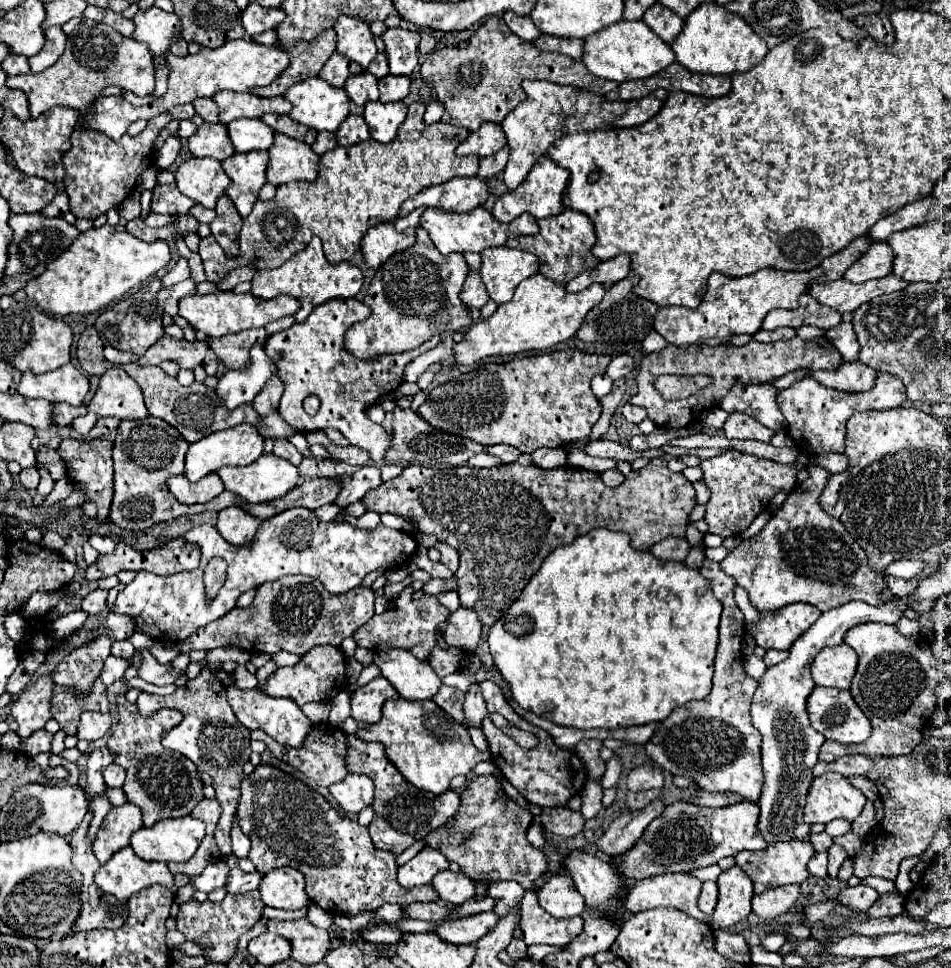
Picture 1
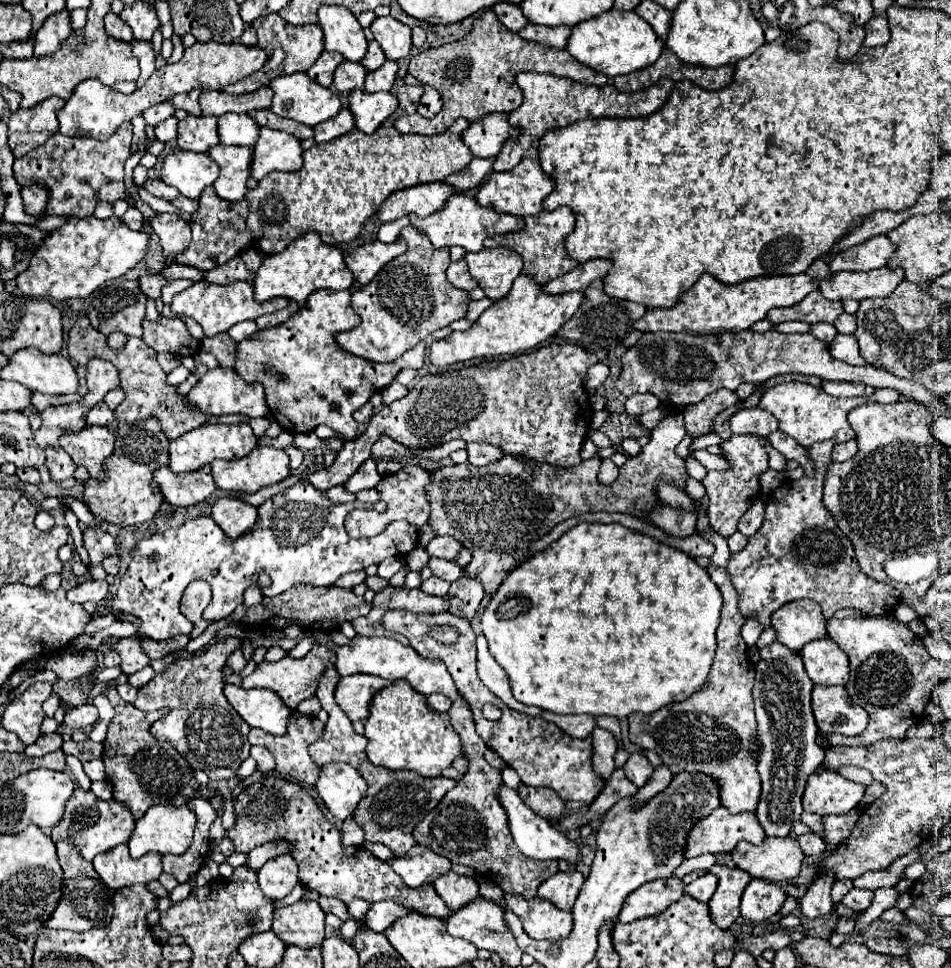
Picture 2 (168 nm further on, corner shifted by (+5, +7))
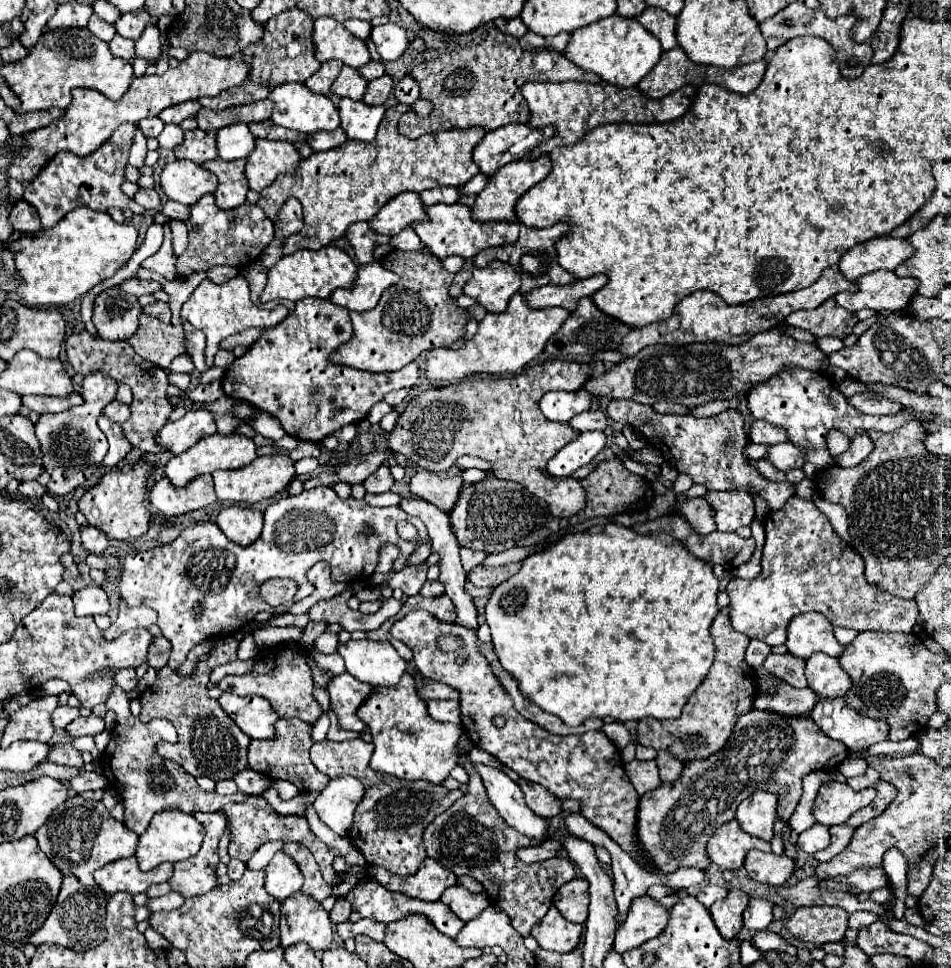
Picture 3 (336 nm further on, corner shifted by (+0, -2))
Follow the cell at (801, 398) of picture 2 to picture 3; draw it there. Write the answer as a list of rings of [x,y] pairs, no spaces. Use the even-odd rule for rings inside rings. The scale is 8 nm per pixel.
[[[789,368],[783,370],[769,380],[753,386],[747,392],[747,408],[753,414],[753,418],[767,420],[775,426],[781,426],[789,432],[789,440],[801,448],[809,448],[805,452],[805,458],[815,464],[817,468],[829,466],[831,454],[827,450],[827,432],[831,428],[845,432],[849,438],[857,434],[857,430],[873,429],[881,432],[895,432],[909,420],[921,420],[917,414],[903,410],[901,414],[887,416],[868,415],[853,408],[847,398],[839,392],[837,384],[825,374],[825,372],[813,372],[805,368]]]

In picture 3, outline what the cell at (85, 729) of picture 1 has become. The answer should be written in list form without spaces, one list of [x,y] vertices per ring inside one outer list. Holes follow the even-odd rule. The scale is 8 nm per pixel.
[[[79,716],[77,720],[73,720],[71,724],[67,724],[67,734],[71,736],[71,738],[77,738],[77,736],[95,736],[95,734],[99,734],[99,732],[103,732],[103,728],[105,728],[105,722],[103,722],[103,718],[97,718],[97,716],[87,716],[87,718],[83,718],[83,716]]]

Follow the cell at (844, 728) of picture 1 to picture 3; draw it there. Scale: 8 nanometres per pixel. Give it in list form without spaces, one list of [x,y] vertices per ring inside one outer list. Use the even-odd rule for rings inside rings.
[[[843,698],[819,700],[811,718],[829,738],[843,742],[851,752],[861,752],[889,736],[889,724],[855,712]]]

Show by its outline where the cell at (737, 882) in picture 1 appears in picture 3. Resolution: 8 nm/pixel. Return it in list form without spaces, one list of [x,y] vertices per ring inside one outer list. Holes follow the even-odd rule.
[[[729,890],[725,900],[719,900],[715,904],[709,906],[711,918],[719,930],[719,934],[725,940],[731,940],[739,934],[739,930],[743,928],[743,910],[749,904],[749,898],[745,892],[741,890]]]

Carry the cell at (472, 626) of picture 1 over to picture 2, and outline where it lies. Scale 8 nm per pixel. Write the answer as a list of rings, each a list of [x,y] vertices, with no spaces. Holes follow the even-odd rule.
[[[460,577],[450,585],[448,591],[450,599],[450,613],[456,617],[462,617],[466,621],[472,621],[482,599],[484,599],[484,589],[478,579],[474,577]]]

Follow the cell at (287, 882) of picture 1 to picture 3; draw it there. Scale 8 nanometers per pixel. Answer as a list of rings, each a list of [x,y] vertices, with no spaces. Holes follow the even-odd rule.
[[[277,852],[269,866],[265,868],[265,890],[277,898],[279,902],[285,902],[289,896],[301,890],[303,886],[303,874],[295,860],[283,852]]]

